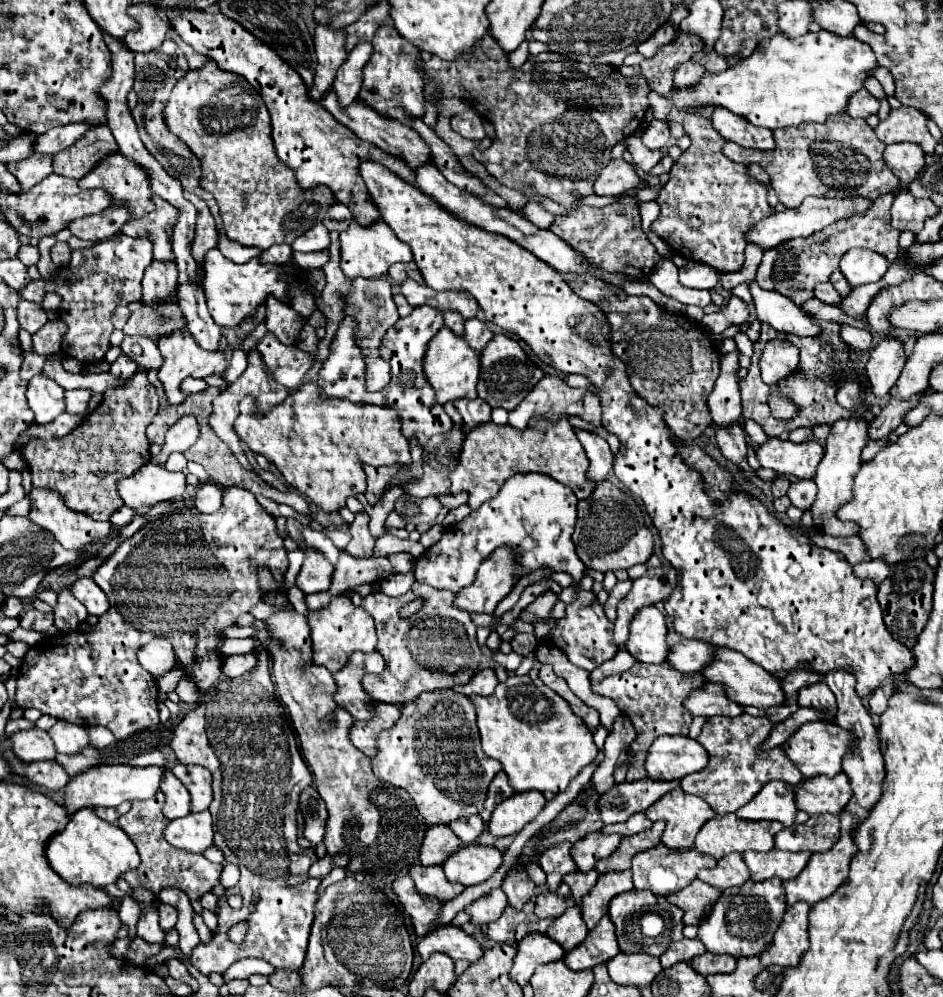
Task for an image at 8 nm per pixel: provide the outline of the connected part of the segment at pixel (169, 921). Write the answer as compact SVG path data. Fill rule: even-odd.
M161 904L159 906L159 924L163 930L171 930L177 922L177 914L175 914L175 908L173 906L167 906L167 904Z

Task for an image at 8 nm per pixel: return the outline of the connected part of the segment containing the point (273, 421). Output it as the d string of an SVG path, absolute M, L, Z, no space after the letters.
M317 382L303 384L267 414L255 414L255 398L243 398L239 406L241 414L235 420L239 438L253 452L273 462L291 486L325 512L335 512L345 506L347 496L365 492L363 464L411 464L409 442L401 434L401 422L395 410L353 404L341 398L323 398Z

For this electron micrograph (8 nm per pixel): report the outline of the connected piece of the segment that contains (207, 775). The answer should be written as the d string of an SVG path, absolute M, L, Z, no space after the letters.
M175 764L171 772L183 782L183 786L191 794L191 812L207 810L213 800L211 790L211 772L203 766L187 766L187 764Z

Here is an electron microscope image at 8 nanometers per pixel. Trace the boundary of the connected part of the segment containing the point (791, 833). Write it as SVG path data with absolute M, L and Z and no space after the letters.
M819 814L805 824L781 830L775 836L775 848L787 852L827 852L839 840L839 816Z

